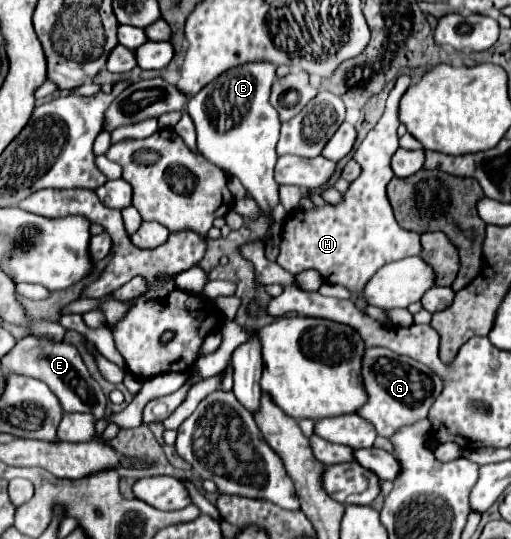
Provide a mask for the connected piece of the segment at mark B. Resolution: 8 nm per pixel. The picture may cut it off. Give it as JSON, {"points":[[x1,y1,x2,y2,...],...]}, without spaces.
{"points":[[270,62,240,64,236,68,222,72,222,76,206,84,196,96,188,100,188,114,194,120,198,134,198,152,218,168,224,168,232,176,236,176,246,188,246,192,256,200,260,210,266,212,268,216,272,206,278,204,278,184,274,180,274,164,276,164,276,142,280,136,280,120,278,120,278,112,268,102,270,86,274,80,276,80,276,64]]}

